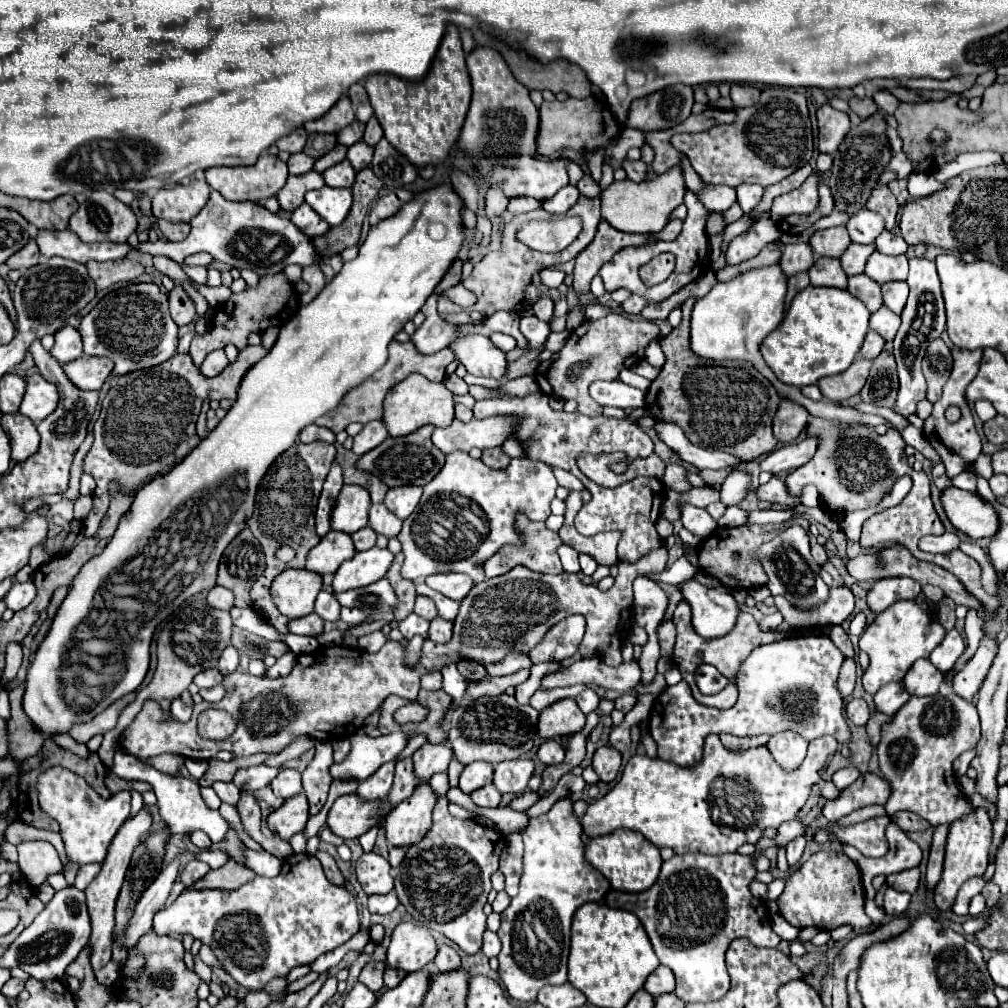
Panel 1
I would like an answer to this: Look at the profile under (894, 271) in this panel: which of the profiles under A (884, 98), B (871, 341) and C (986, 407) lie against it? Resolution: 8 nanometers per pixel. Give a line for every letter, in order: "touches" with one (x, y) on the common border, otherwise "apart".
A: apart
B: apart
C: apart

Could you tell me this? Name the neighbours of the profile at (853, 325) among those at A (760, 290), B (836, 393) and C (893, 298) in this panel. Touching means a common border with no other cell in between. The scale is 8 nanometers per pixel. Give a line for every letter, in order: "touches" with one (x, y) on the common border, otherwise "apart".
A: touches (766, 362)
B: touches (837, 373)
C: apart

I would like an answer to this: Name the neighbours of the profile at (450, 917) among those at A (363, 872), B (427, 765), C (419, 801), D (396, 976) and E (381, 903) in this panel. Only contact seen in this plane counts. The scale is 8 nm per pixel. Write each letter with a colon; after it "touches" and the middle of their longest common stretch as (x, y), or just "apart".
A: touches (393, 882)
B: touches (436, 773)
C: touches (431, 816)
D: apart
E: touches (397, 896)

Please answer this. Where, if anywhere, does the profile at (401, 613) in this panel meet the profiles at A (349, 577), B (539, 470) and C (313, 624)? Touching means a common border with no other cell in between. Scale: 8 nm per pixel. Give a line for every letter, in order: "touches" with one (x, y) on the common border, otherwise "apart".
A: touches (389, 567)
B: touches (400, 570)
C: apart

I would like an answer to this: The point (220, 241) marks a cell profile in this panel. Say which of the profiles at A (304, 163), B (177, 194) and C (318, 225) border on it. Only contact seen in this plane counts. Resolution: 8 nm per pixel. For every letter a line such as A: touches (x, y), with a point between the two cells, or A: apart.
A: apart
B: touches (205, 203)
C: touches (299, 228)

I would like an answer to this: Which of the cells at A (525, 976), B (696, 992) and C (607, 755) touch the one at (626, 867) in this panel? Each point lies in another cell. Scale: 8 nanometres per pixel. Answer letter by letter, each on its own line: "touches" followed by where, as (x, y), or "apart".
A: touches (595, 868)
B: touches (643, 889)
C: apart

